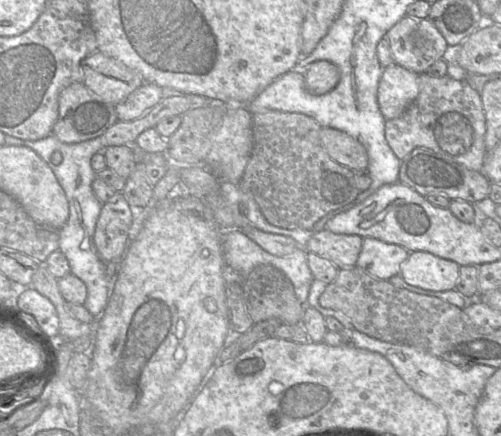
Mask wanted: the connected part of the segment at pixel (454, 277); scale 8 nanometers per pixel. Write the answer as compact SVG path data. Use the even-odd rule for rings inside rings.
M410 252L401 265L400 275L406 283L431 291L447 291L456 288L460 266L451 260L429 252Z

